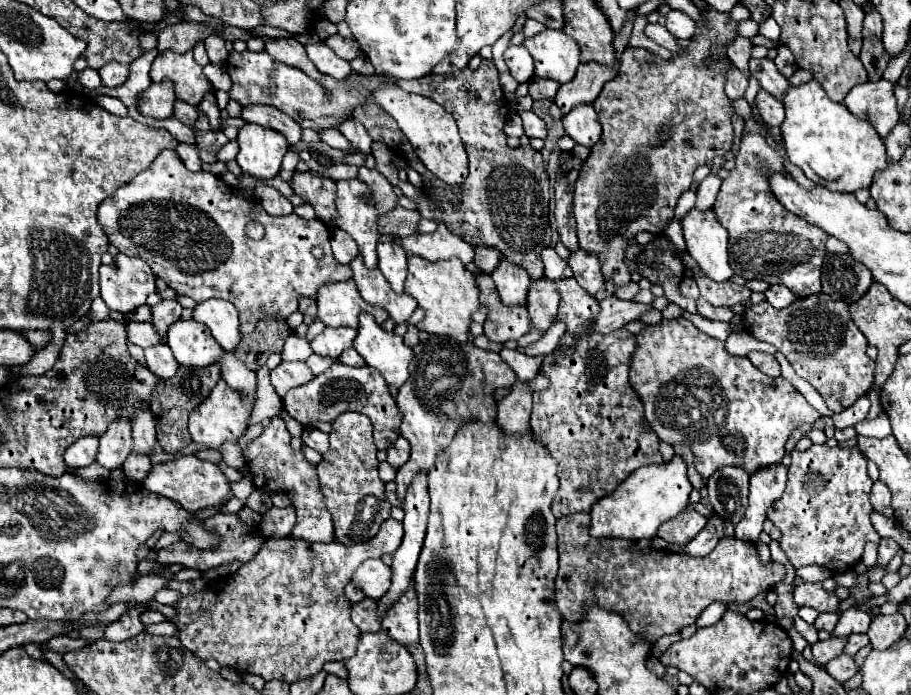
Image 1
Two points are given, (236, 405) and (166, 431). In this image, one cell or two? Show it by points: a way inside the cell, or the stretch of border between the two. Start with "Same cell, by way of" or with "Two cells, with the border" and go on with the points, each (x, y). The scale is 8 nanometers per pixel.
Two cells, with the border (192, 442), (192, 437), (188, 430), (189, 415), (195, 407), (198, 407), (210, 395), (211, 389), (218, 383), (221, 375)

